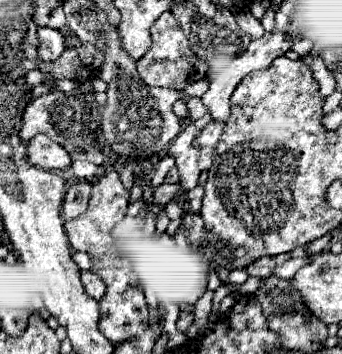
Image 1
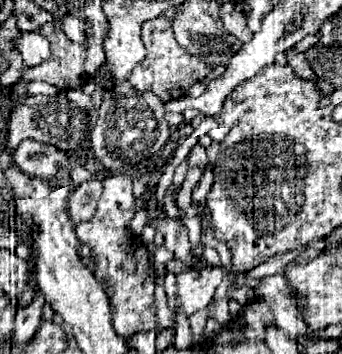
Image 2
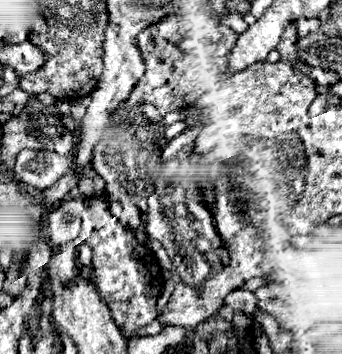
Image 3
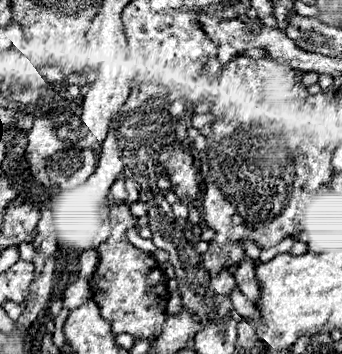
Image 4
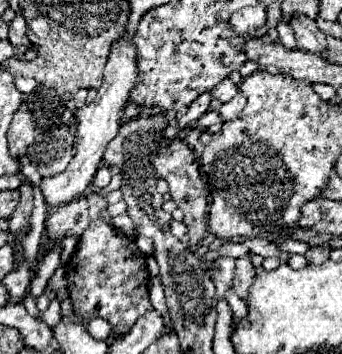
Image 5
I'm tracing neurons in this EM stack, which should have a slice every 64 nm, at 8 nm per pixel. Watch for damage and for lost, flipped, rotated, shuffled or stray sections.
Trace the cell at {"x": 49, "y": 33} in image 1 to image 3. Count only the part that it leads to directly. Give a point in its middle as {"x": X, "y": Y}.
{"x": 25, "y": 58}

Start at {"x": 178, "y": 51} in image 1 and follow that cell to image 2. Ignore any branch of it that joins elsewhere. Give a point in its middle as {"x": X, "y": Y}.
{"x": 168, "y": 71}

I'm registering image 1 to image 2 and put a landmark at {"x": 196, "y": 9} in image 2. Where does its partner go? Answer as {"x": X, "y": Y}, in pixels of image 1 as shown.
{"x": 206, "y": 5}

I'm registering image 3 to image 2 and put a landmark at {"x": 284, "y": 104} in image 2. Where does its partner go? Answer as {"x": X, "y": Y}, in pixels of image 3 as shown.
{"x": 279, "y": 97}

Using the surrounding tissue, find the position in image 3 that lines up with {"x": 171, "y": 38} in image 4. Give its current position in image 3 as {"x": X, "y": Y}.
{"x": 184, "y": 63}

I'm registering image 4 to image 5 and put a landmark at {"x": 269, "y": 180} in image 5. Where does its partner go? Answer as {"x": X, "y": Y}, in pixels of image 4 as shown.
{"x": 267, "y": 170}

